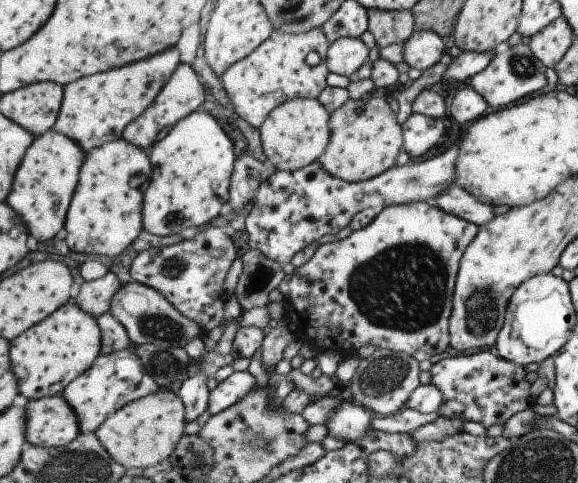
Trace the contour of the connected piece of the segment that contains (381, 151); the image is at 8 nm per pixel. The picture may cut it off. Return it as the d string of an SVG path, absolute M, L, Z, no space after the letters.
M350 98L331 114L331 127L332 137L319 161L333 176L350 183L368 181L388 171L403 148L402 124L397 122L397 116L385 98Z

